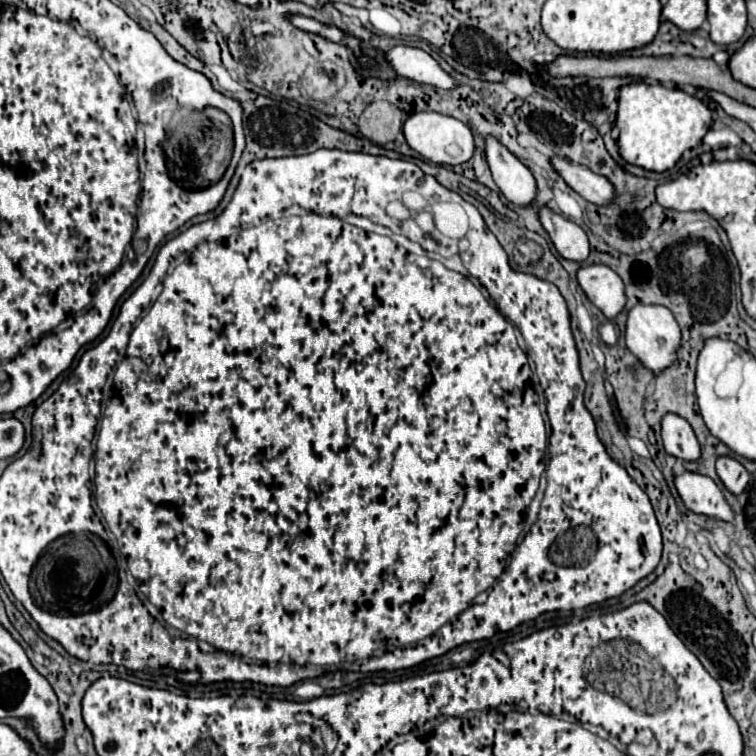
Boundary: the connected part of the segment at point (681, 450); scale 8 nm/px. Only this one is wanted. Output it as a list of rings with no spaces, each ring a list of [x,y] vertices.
[[[665,414],[661,420],[661,438],[669,454],[681,460],[697,460],[701,450],[689,422],[679,414]]]

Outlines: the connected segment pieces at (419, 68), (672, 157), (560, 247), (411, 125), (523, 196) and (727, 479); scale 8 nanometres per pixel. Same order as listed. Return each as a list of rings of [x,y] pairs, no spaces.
[[[405,44],[393,46],[393,48],[383,50],[383,58],[387,60],[387,64],[393,68],[397,76],[411,78],[419,84],[429,84],[429,86],[445,88],[445,90],[459,86],[455,78],[447,74],[439,66],[439,62],[421,48],[405,46]]]
[[[635,82],[619,90],[619,110],[617,110],[617,126],[621,130],[617,140],[619,154],[629,164],[641,166],[645,170],[665,172],[673,168],[685,150],[701,144],[711,122],[713,114],[709,106],[679,88]]]
[[[541,206],[537,212],[543,228],[549,232],[557,252],[575,262],[583,262],[589,256],[589,242],[587,234],[579,224],[575,224],[569,218],[563,218],[561,214],[553,212],[549,206]]]
[[[439,112],[411,114],[403,124],[403,134],[407,138],[407,144],[417,154],[431,160],[433,164],[449,164],[449,166],[463,164],[463,162],[469,162],[473,152],[475,152],[473,134],[471,134],[469,126],[459,122],[457,118],[451,118],[451,116],[445,116],[445,114],[439,114]]]
[[[485,136],[485,154],[493,180],[499,186],[501,194],[517,206],[531,204],[537,188],[529,168],[523,166],[519,158],[511,150],[507,150],[495,136]]]
[[[731,456],[717,458],[717,474],[725,484],[725,488],[733,494],[739,494],[749,482],[749,472],[745,470],[745,466]]]

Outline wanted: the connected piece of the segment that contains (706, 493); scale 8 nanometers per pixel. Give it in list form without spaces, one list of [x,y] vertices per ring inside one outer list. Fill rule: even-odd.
[[[683,470],[681,474],[673,474],[675,488],[683,500],[683,504],[705,516],[713,516],[719,520],[731,520],[733,510],[729,508],[727,500],[723,498],[723,492],[717,488],[717,484],[699,472]]]

